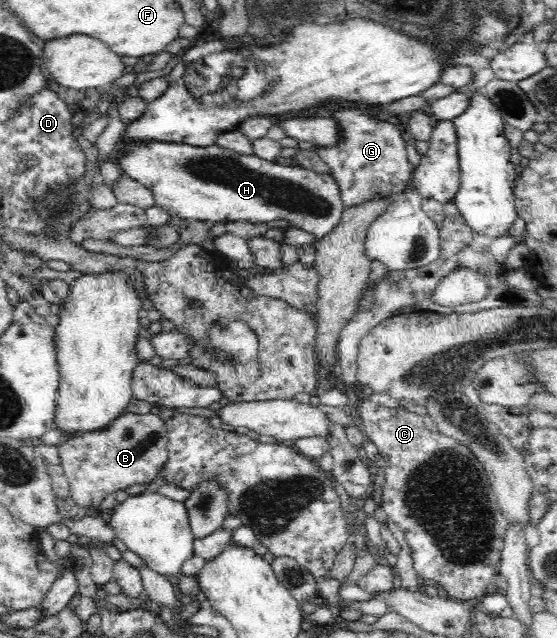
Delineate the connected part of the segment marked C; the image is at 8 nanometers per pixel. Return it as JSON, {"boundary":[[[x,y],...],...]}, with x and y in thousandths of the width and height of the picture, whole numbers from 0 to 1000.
{"boundary":[[[657,624],[637,632],[641,660],[657,687],[679,702],[679,712],[697,718],[693,757],[684,795],[697,818],[707,818],[725,835],[740,862],[743,893],[758,914],[781,917],[792,929],[815,939],[842,940],[880,926],[896,897],[905,840],[914,817],[901,804],[883,771],[871,732],[837,699],[786,677],[768,650],[749,650],[727,639],[700,641]]]}

